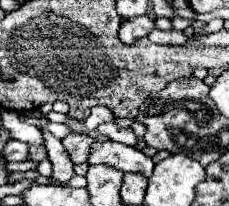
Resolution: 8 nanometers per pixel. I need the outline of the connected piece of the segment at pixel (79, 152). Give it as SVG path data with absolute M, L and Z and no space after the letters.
M71 133L63 139L63 145L71 157L73 163L85 163L87 155L89 155L89 147L95 139L91 139L89 135L81 135L81 133Z

